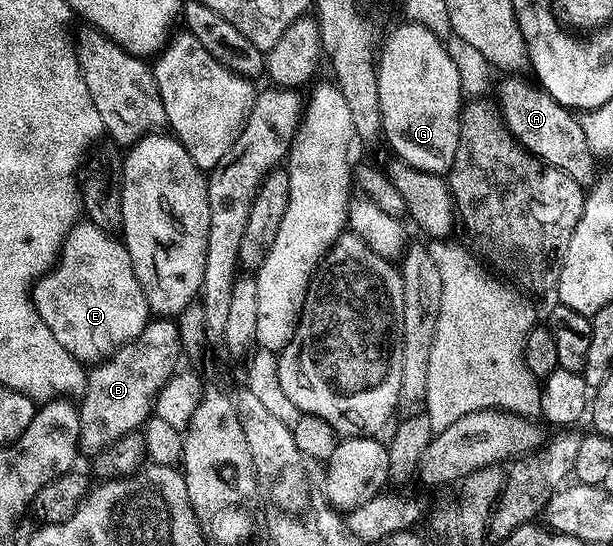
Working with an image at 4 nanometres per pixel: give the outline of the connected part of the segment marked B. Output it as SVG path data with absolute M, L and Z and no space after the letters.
M154 317L146 324L146 327L132 342L125 343L115 355L93 364L89 368L86 377L86 389L80 396L80 421L81 450L93 453L112 445L116 437L124 437L124 433L132 433L139 430L150 418L156 397L160 389L179 370L178 358L183 358L180 329L177 322L170 317Z

